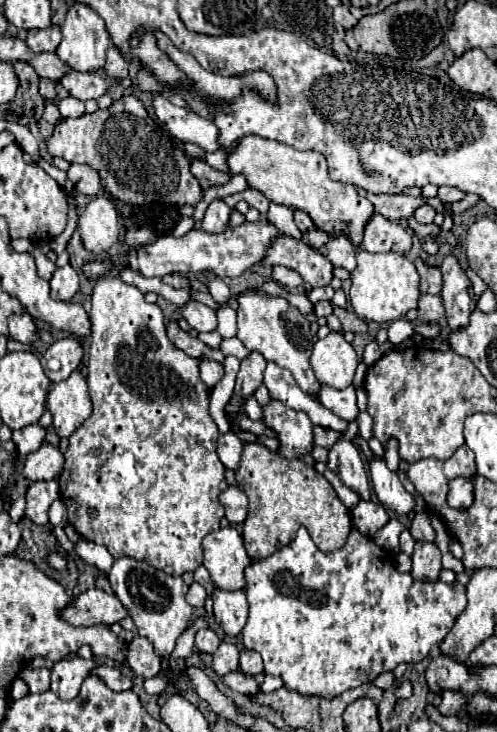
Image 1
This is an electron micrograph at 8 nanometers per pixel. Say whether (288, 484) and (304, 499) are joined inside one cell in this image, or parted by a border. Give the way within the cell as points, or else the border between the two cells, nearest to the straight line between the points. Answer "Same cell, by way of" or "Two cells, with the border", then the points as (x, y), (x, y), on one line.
Same cell, by way of (299, 489)

